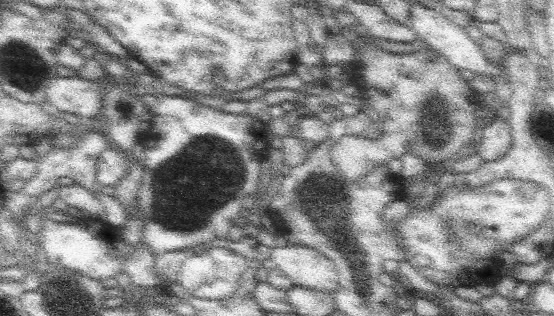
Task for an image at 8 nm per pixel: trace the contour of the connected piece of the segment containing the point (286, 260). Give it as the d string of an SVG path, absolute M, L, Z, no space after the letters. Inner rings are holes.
M306 245L275 246L271 261L295 285L334 295L339 274L330 258Z

